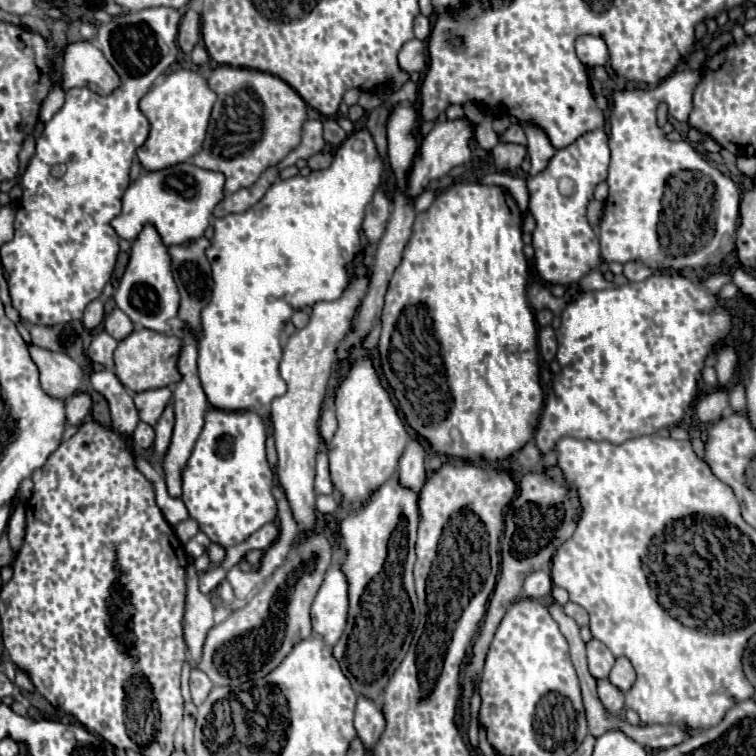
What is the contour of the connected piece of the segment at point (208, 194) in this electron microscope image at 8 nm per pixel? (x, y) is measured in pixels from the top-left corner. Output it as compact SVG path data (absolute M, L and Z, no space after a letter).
M192 162L176 164L158 172L142 172L140 178L124 192L122 212L114 218L112 228L124 240L134 240L144 224L154 224L166 246L182 244L204 236L214 206L224 198L224 178L218 172L202 170Z

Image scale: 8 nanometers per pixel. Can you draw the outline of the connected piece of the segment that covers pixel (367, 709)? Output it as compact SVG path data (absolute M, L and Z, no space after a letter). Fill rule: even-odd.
M364 696L358 698L356 704L356 716L354 716L354 728L358 732L358 738L366 746L366 750L372 750L386 726L384 714L380 706Z

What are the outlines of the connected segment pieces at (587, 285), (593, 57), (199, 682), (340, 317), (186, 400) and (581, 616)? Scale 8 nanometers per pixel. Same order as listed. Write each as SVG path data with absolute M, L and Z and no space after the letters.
M592 270L588 276L584 276L584 280L580 280L580 288L582 290L604 290L604 288L610 288L610 284L604 280L600 270Z
M580 36L576 40L576 54L578 54L580 62L590 68L604 66L608 62L606 42L598 36Z
M192 668L192 672L190 672L190 696L192 696L192 702L196 706L200 706L206 700L212 686L214 684L210 682L210 678L200 668Z
M368 246L362 248L358 254L358 262L354 262L354 286L346 288L346 294L334 302L316 302L310 312L310 320L302 330L296 330L286 346L280 360L280 376L286 382L288 390L284 396L274 398L272 402L272 432L278 450L278 480L284 488L286 500L290 504L290 514L296 520L298 528L306 534L312 532L316 526L316 494L314 494L314 458L320 448L320 434L318 434L318 418L322 400L326 394L326 384L332 374L332 366L336 362L336 346L346 336L352 326L354 314L360 306L368 290L368 268L364 266L364 254Z
M184 328L184 346L180 352L180 360L178 360L178 370L182 374L182 380L176 384L174 390L174 412L176 412L176 424L174 424L174 434L170 440L170 450L166 450L166 454L162 456L162 470L164 470L164 480L168 484L168 494L170 496L180 496L182 494L182 470L186 468L186 462L192 454L194 442L198 440L198 434L202 432L204 426L204 414L208 410L208 400L206 394L200 386L200 378L198 378L198 368L196 368L196 340L192 338L192 334L188 332L188 328Z
M566 602L562 608L564 608L564 612L566 612L570 618L576 620L578 626L588 626L588 612L586 612L582 606L578 606L578 604L574 604L574 602Z

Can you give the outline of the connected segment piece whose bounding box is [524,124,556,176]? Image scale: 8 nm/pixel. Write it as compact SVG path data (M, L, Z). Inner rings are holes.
M524 124L524 132L526 132L526 136L528 136L528 146L526 146L526 150L528 150L530 162L532 162L532 168L530 168L528 174L534 176L534 174L542 172L542 170L548 166L548 162L550 162L550 158L554 156L556 150L552 148L550 140L546 138L546 134L544 134L540 128Z

